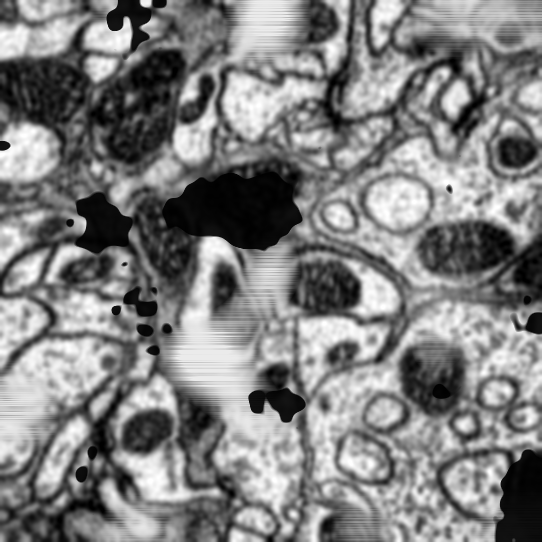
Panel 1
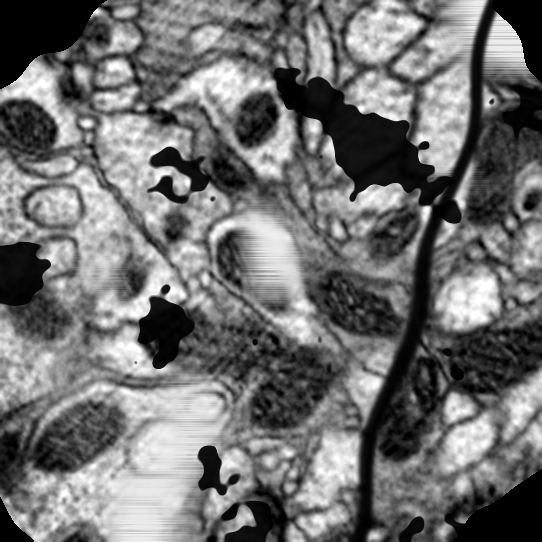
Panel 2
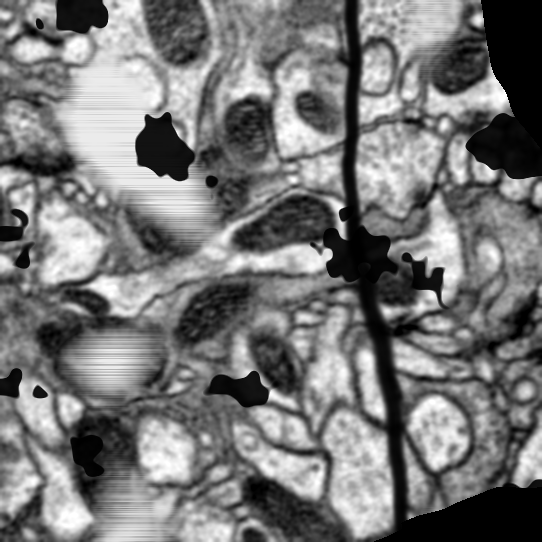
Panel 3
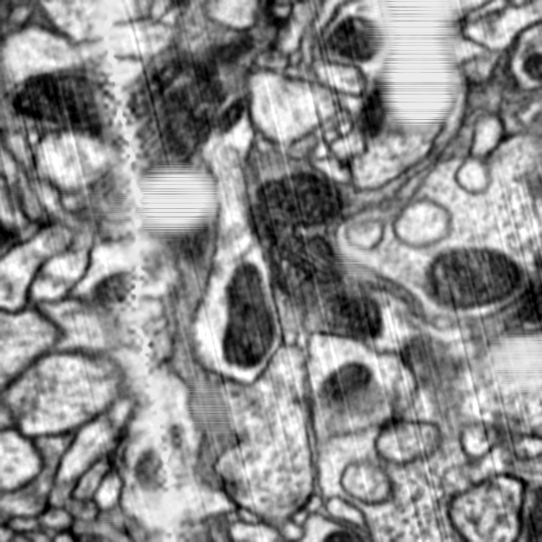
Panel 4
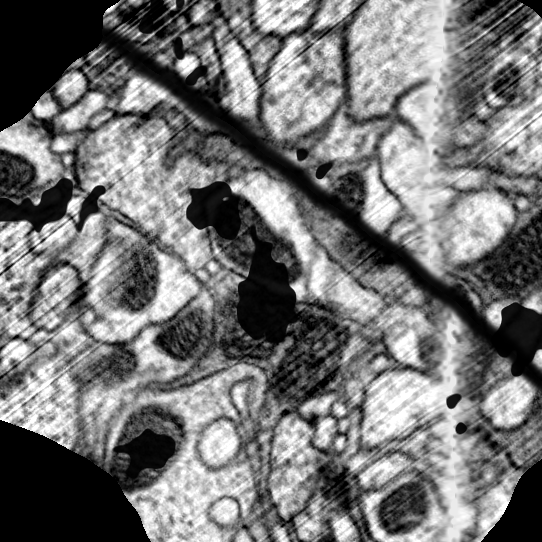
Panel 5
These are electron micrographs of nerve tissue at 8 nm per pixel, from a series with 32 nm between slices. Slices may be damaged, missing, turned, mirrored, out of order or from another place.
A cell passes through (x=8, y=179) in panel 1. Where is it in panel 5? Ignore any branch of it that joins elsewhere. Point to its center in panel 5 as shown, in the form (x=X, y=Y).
(x=480, y=223)

